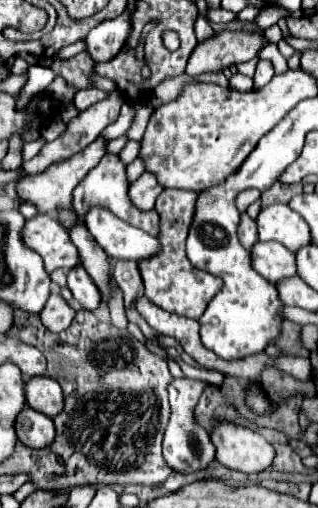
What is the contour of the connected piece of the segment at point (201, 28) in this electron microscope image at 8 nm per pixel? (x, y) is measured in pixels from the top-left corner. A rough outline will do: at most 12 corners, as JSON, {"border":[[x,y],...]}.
{"border":[[203,16],[197,18],[197,40],[213,38],[213,28]]}

